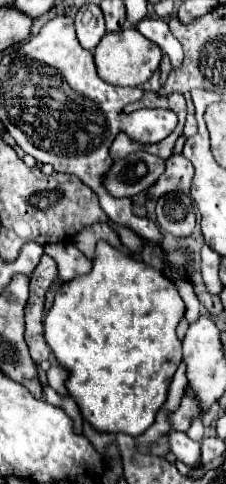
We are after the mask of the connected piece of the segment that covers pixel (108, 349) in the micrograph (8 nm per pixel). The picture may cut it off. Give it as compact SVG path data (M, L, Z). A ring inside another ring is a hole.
M101 241L97 245L97 255L93 259L93 269L91 273L83 275L83 277L77 277L69 283L65 283L63 287L59 287L55 291L55 299L53 299L53 307L47 311L45 315L45 341L49 343L55 359L59 361L59 365L69 373L67 375L67 381L65 381L65 387L69 391L69 395L75 399L75 403L79 405L81 409L81 415L85 417L85 421L95 429L95 431L101 431L101 433L127 433L127 435L141 435L143 431L147 431L153 421L155 421L155 415L157 411L163 407L163 403L167 401L167 391L169 391L169 383L177 371L177 365L181 361L181 341L177 339L175 335L175 327L177 323L181 321L181 317L185 315L185 303L183 299L179 297L175 285L163 277L159 271L155 271L153 267L145 265L143 261L139 259L131 259L129 255L125 253L119 253L117 249L113 249L109 243Z

